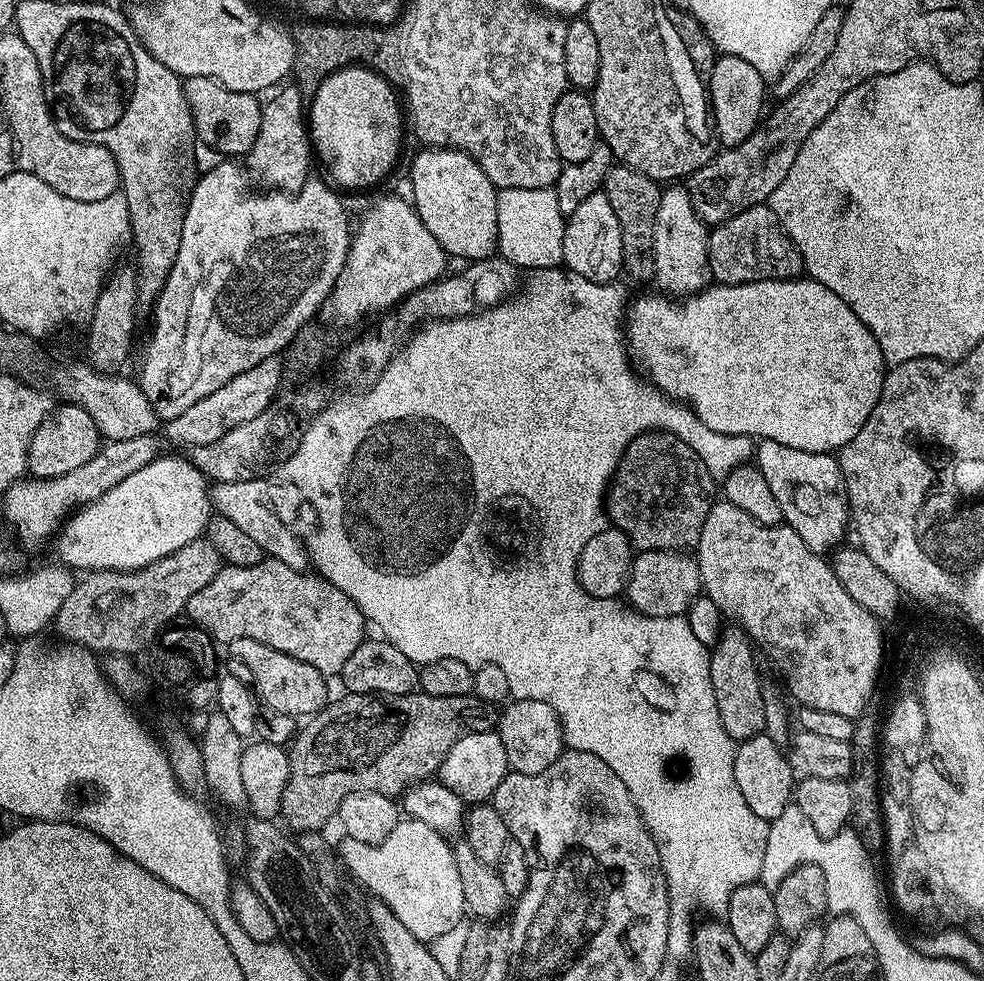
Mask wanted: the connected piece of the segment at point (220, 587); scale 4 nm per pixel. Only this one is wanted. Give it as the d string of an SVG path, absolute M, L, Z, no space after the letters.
M271 558L245 568L221 567L213 580L206 582L206 586L198 590L198 594L190 597L186 616L192 619L189 621L195 627L208 633L213 641L254 638L254 642L266 642L266 646L274 646L274 650L282 650L282 654L290 654L314 666L314 670L318 670L325 678L339 677L350 654L366 639L366 617L345 592L319 575L308 575Z

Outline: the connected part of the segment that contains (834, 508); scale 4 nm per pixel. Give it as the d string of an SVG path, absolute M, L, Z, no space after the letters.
M761 439L754 448L754 463L762 478L766 478L774 498L778 498L778 506L784 515L783 523L796 531L811 552L825 553L828 544L836 546L843 541L840 539L844 531L850 528L850 513L848 497L844 494L844 476L835 455L794 450L794 446Z

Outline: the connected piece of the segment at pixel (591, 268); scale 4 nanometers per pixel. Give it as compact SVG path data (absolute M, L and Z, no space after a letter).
M597 190L591 192L576 210L570 213L566 217L566 223L564 225L564 259L563 263L566 265L568 271L578 273L582 278L586 278L590 282L598 282L599 284L611 284L617 279L616 275L621 275L622 265L624 262L624 255L622 254L622 230L618 226L618 218L614 218L614 209L610 206L610 198L606 198L606 194L603 190Z

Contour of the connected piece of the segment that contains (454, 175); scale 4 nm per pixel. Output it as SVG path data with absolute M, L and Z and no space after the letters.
M425 147L412 160L410 203L418 218L434 234L449 257L461 256L464 262L489 259L497 251L498 216L496 185L486 178L482 166L457 148Z

